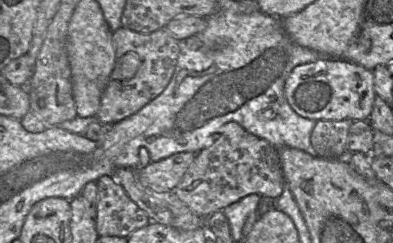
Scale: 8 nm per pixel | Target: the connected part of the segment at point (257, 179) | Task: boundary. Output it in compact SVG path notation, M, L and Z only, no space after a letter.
M236 122L226 123L219 138L196 154L188 170L173 190L195 214L207 219L217 211L250 194L277 199L285 187L278 150Z

